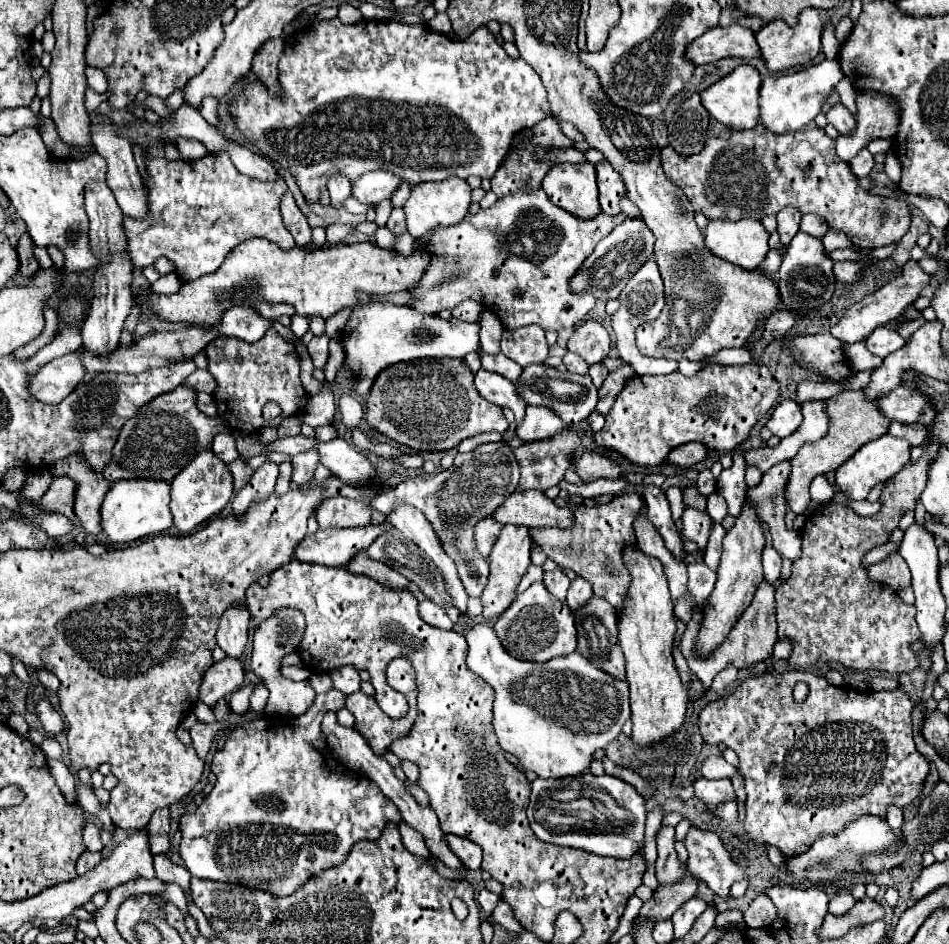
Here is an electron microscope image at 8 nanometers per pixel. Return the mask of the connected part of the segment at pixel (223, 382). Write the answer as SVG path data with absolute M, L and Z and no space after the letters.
M268 329L256 343L246 343L238 337L218 337L206 347L208 371L214 375L218 389L214 393L218 415L240 433L258 433L264 427L274 427L272 421L264 421L262 407L274 401L282 407L282 419L304 411L308 393L300 383L300 359L296 347L280 337L276 329Z

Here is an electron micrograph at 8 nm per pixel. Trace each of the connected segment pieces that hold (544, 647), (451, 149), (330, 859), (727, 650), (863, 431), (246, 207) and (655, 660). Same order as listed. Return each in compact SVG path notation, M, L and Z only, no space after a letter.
M532 583L524 593L520 593L514 603L496 619L494 631L498 633L504 649L516 659L524 661L550 661L558 655L568 655L576 651L576 627L574 613L570 607L556 597L542 583Z
M330 19L320 25L296 31L284 39L284 53L280 57L280 85L282 85L282 95L272 97L266 93L266 87L258 79L254 79L244 89L244 93L238 99L234 99L230 111L234 115L236 125L242 129L244 137L250 143L254 143L262 153L266 153L270 159L276 159L284 169L288 169L294 175L300 191L304 193L304 197L308 201L318 201L322 187L326 187L330 175L334 175L338 171L344 173L352 183L362 173L372 171L372 169L386 169L386 171L402 177L410 185L416 185L422 181L442 181L442 179L450 179L450 177L466 179L470 175L476 175L482 179L492 179L494 173L498 171L514 135L520 133L522 129L534 127L538 121L542 121L546 117L554 117L554 113L550 113L546 93L538 85L538 75L534 73L534 69L530 69L524 59L508 57L506 51L496 43L496 39L492 35L488 35L486 27L478 27L470 37L466 37L466 41L452 41L448 35L436 33L430 27L408 25L408 23L400 23L400 21L364 19L354 25L342 25L340 19Z
M330 689L316 695L314 703L300 717L254 719L244 723L250 727L236 727L228 735L224 747L214 753L210 765L216 775L214 789L194 813L184 815L180 821L180 855L192 877L236 883L248 889L268 891L274 897L288 897L312 875L342 865L358 841L374 841L388 823L402 821L398 807L388 797L384 797L380 805L380 789L374 781L344 769L342 763L326 753L328 743L321 730L324 714L342 709L344 701L346 695L342 691Z
M762 583L758 585L756 589L756 595L754 595L754 601L748 605L748 609L742 613L738 625L734 625L734 629L730 631L730 637L706 659L696 659L694 653L692 653L692 645L696 641L696 635L698 635L698 629L700 629L700 619L702 619L702 609L696 609L694 611L694 617L692 621L688 623L686 631L684 631L684 637L682 637L682 653L690 665L690 671L694 673L694 677L698 677L698 681L708 689L714 681L714 677L728 665L728 663L734 663L738 669L744 669L744 667L750 667L758 661L764 661L772 655L772 649L774 649L774 643L778 639L776 635L776 603L774 603L774 587L770 583Z
M842 391L834 397L830 397L826 401L826 411L830 413L830 429L828 433L816 441L816 443L806 443L802 445L802 449L798 451L796 457L792 457L792 471L786 483L786 505L790 507L790 511L794 511L796 515L804 515L804 511L810 507L810 483L816 475L824 475L828 471L838 469L848 457L854 455L854 451L858 447L862 447L864 443L882 437L888 431L890 419L886 419L876 401L868 401L864 397L862 391Z
M210 153L196 161L168 161L146 155L146 167L150 181L146 185L150 199L150 213L146 219L124 219L124 231L128 237L128 255L134 267L154 265L158 257L166 257L176 265L180 279L194 281L206 273L214 273L226 259L226 255L242 241L260 237L270 243L278 243L280 249L292 249L296 243L286 231L280 215L280 199L286 191L286 183L262 183L242 175L228 153Z
M638 545L624 547L624 565L630 571L630 583L626 589L624 605L618 615L618 643L624 651L626 681L630 683L632 705L632 739L638 745L648 745L670 737L682 723L688 705L688 691L682 687L674 657L674 633L676 615L672 611L672 599L664 569L656 557L646 557Z

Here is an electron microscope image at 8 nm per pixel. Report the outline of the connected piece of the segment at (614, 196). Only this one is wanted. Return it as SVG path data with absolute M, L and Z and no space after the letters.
M598 163L596 165L598 173L598 189L600 189L600 205L602 213L606 215L618 215L620 213L620 199L626 195L624 181L620 173L612 169L610 163Z

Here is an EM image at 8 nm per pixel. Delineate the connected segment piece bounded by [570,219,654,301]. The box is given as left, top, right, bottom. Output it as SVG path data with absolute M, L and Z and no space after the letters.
M628 219L596 245L594 253L586 259L582 271L578 271L570 279L570 289L574 291L590 289L590 293L594 293L598 301L616 299L616 287L628 281L652 257L652 253L654 253L654 235L646 227L646 223L642 219Z

